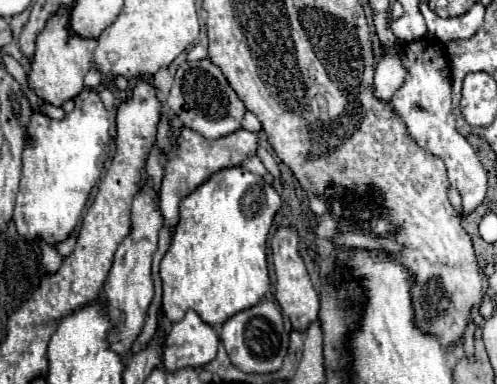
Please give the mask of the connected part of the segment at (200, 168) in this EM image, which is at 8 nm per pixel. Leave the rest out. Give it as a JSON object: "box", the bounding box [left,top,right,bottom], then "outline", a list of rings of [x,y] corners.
{"box":[160,128,258,228],"outline":[[[182,128],[180,134],[174,138],[170,150],[166,152],[166,160],[164,160],[164,180],[160,186],[160,210],[166,220],[166,226],[174,228],[174,224],[178,222],[178,206],[184,196],[194,192],[218,170],[240,166],[246,158],[256,154],[256,148],[258,148],[258,136],[248,130],[236,130],[234,134],[228,134],[224,138],[206,140],[198,132],[190,128]]]}

